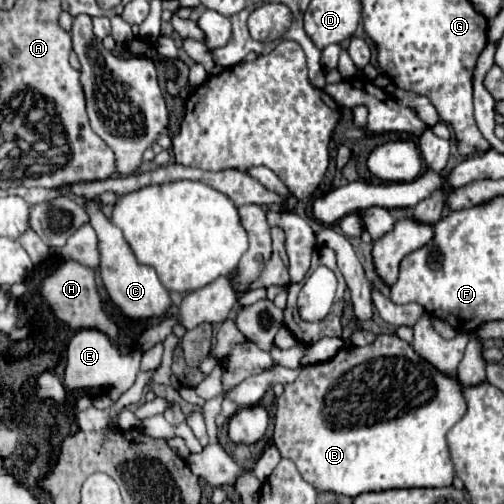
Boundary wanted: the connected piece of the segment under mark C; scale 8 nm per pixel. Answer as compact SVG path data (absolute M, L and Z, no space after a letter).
M97 200L87 202L87 212L91 218L91 226L99 236L99 252L101 252L101 280L111 296L111 302L131 320L151 320L163 318L171 308L171 296L159 282L157 272L151 266L139 266L129 244L125 242L121 230L111 224L111 220L101 212Z

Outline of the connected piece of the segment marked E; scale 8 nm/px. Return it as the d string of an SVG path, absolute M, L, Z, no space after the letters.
M94 328L81 329L75 333L69 342L69 360L67 360L67 368L65 368L65 386L71 390L79 390L79 388L107 388L107 396L111 400L119 400L121 394L125 394L139 372L139 360L141 360L141 352L135 350L127 356L113 356L110 358L112 343L110 339Z

